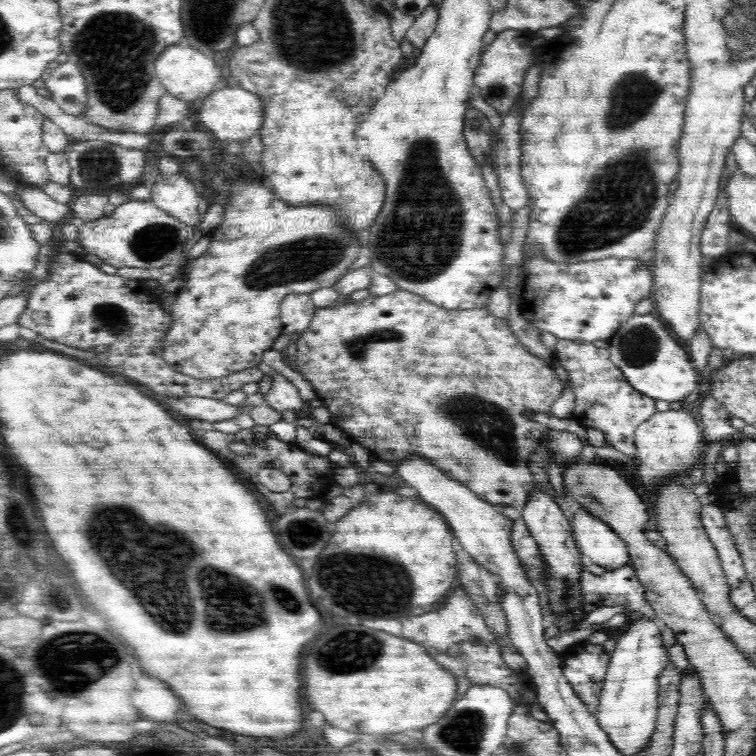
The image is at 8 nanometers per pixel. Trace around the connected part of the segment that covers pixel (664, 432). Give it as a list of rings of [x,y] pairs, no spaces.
[[[683,408],[652,414],[636,429],[634,444],[636,452],[633,462],[636,464],[636,476],[644,486],[654,491],[666,478],[679,475],[687,477],[707,447],[699,421]]]

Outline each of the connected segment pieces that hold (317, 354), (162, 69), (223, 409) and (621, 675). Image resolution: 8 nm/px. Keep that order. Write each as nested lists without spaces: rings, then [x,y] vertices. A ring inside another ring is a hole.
[[[402,289],[384,296],[370,294],[364,300],[354,302],[350,299],[341,299],[329,307],[317,307],[308,330],[301,333],[297,342],[296,366],[301,374],[312,385],[315,394],[328,408],[331,414],[331,424],[336,425],[347,434],[351,441],[361,444],[372,457],[387,461],[397,466],[404,458],[410,455],[424,457],[444,471],[448,476],[460,481],[472,492],[490,504],[498,507],[508,505],[521,509],[527,502],[530,493],[535,489],[534,476],[528,467],[530,455],[536,452],[541,432],[544,428],[540,423],[528,420],[523,414],[526,412],[550,412],[552,404],[560,396],[563,383],[558,380],[553,365],[546,364],[541,358],[532,356],[516,340],[514,333],[501,318],[490,314],[484,306],[470,310],[450,310],[433,302]]]
[[[173,44],[164,49],[163,53],[156,59],[154,70],[167,92],[182,101],[205,99],[223,84],[220,70],[216,68],[214,60],[208,54],[202,54],[186,44]]]
[[[260,392],[248,395],[239,405],[229,405],[225,400],[214,398],[202,398],[201,396],[186,396],[186,398],[166,398],[168,404],[176,408],[180,414],[188,416],[196,421],[206,420],[206,422],[222,422],[222,420],[232,420],[238,414],[245,412],[246,406],[260,406],[264,404],[264,395]]]
[[[638,618],[627,622],[609,657],[598,707],[594,716],[622,754],[636,754],[651,742],[658,711],[658,678],[670,662],[662,632],[654,620]]]

